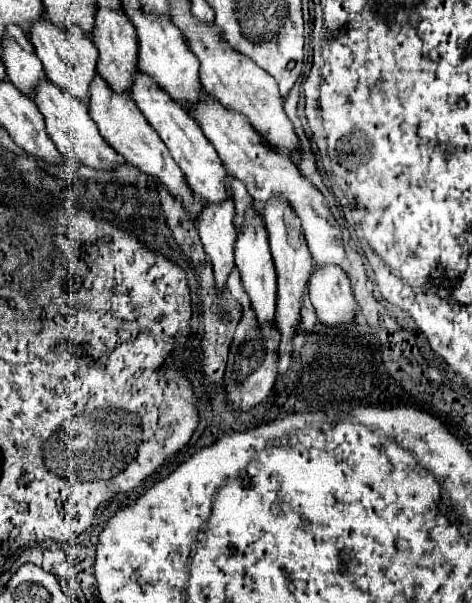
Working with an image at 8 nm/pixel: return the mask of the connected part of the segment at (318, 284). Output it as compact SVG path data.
M330 265L328 269L316 269L312 273L310 301L316 309L320 323L328 327L352 323L358 303L354 299L350 279L342 269Z

